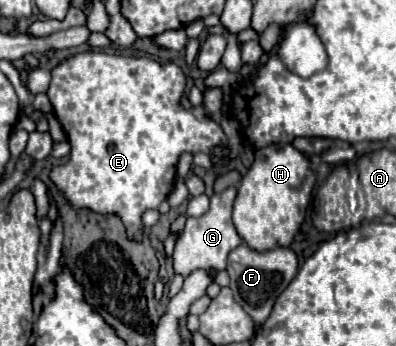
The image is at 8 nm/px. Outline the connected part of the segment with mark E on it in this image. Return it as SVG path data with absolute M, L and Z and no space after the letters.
M102 52L78 54L52 70L52 84L48 98L54 114L68 134L72 152L68 164L62 164L50 172L52 182L72 202L74 208L90 208L100 214L118 214L128 230L136 238L142 236L142 212L158 208L172 190L176 176L176 164L180 154L204 152L212 156L214 148L226 148L228 138L220 124L216 124L204 108L184 110L180 106L182 92L186 88L184 72L176 64L158 64L150 58L112 56Z

